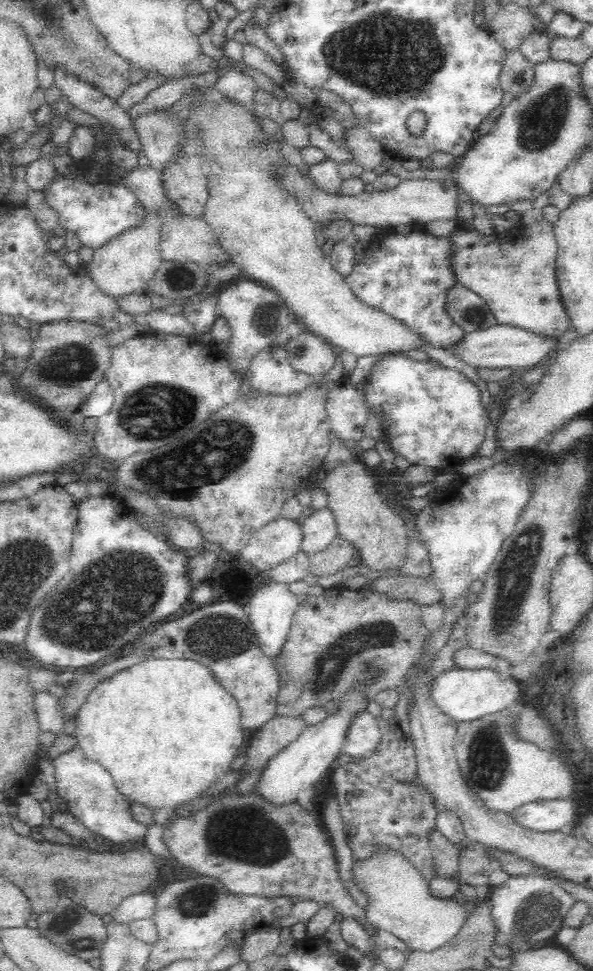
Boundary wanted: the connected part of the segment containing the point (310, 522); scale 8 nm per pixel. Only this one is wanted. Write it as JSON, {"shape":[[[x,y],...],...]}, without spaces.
{"shape":[[[327,506],[314,509],[302,524],[302,535],[304,535],[301,544],[301,551],[303,553],[312,554],[312,552],[316,553],[324,550],[337,535],[337,522],[335,521],[333,512]]]}

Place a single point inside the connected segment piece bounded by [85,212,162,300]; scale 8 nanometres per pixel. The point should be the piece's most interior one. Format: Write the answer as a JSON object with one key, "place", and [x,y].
{"place":[124,265]}

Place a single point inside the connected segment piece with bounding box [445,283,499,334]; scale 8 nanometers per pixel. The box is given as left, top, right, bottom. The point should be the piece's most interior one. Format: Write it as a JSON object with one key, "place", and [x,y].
{"place":[467,308]}

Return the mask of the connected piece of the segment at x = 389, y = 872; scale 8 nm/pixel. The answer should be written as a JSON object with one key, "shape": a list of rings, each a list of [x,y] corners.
{"shape":[[[386,852],[386,854],[376,854],[374,858],[366,860],[366,862],[353,862],[355,884],[365,890],[366,895],[370,899],[368,908],[365,909],[365,917],[363,920],[369,926],[375,927],[377,930],[388,931],[407,944],[408,950],[426,950],[431,951],[438,948],[441,944],[449,941],[457,934],[462,926],[464,919],[468,916],[456,900],[438,900],[430,896],[426,881],[420,877],[418,871],[407,860],[403,859],[401,854],[397,852]]]}

